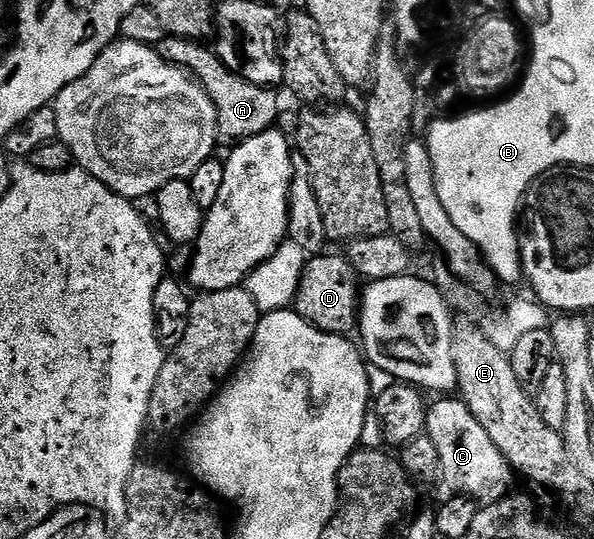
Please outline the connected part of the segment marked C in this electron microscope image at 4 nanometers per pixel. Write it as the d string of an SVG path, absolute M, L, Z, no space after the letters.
M442 396L439 402L431 401L428 414L432 419L432 437L436 452L440 456L437 477L454 496L479 496L489 490L498 490L512 475L512 467L507 458L492 444L492 436L480 428L480 420L458 396Z

